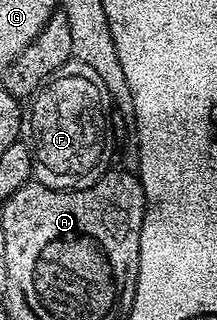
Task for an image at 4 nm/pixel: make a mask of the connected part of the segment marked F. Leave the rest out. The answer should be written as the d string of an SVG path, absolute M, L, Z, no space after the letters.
M65 62L42 83L24 110L21 137L32 152L34 178L57 190L83 190L96 184L112 166L113 121L104 80L88 64Z

